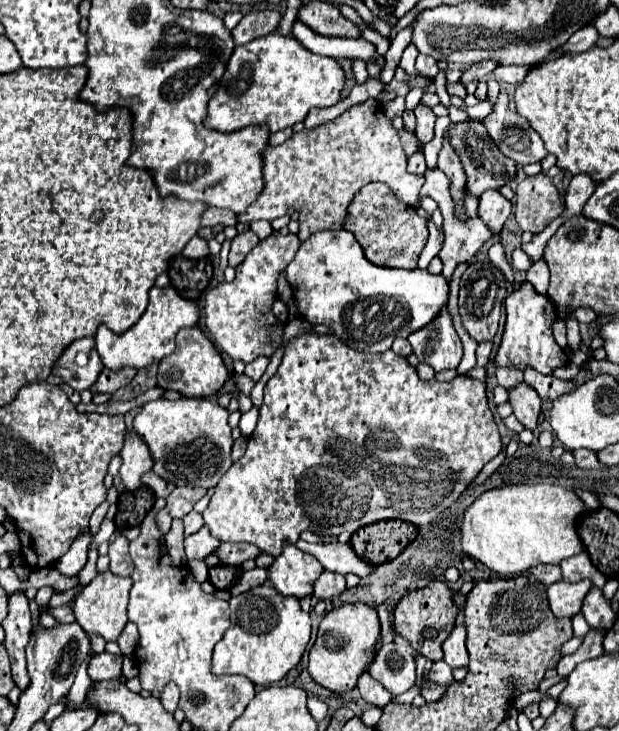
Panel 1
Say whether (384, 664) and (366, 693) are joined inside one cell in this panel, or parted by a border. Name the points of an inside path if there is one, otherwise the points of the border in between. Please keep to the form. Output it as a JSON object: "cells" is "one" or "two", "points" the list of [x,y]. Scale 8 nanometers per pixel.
{"cells":"two","points":[[369,672],[369,675],[371,675],[373,679],[379,681],[381,685],[384,685],[385,689],[387,689],[387,691],[390,691],[393,696]]}

